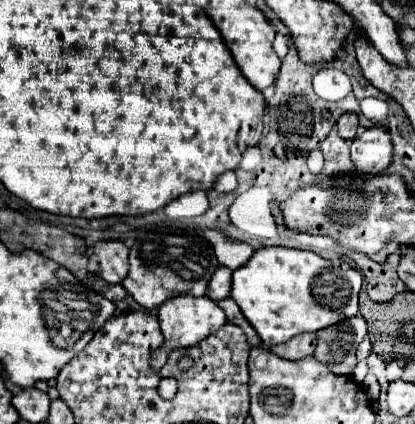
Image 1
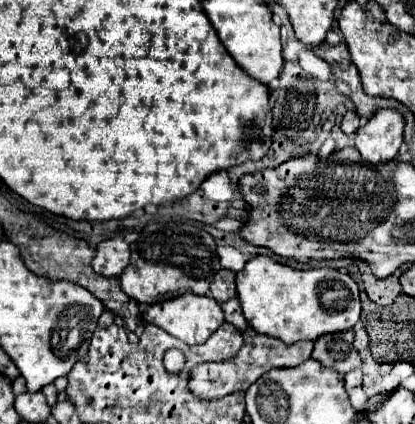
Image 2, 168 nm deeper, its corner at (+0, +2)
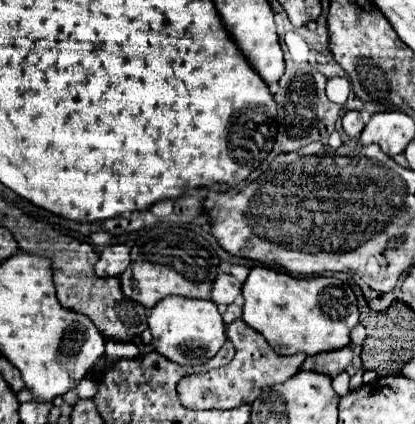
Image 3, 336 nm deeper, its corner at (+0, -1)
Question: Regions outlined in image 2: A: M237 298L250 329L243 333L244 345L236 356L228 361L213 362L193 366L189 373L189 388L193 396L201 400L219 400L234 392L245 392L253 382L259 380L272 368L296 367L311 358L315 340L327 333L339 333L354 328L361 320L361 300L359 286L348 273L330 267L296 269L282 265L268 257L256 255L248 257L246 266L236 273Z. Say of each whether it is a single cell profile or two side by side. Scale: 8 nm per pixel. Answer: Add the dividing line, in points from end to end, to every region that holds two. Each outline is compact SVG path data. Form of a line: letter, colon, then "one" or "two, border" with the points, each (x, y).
A: two, border (250, 328), (257, 332), (274, 336), (285, 343), (295, 343), (303, 339), (314, 341)

